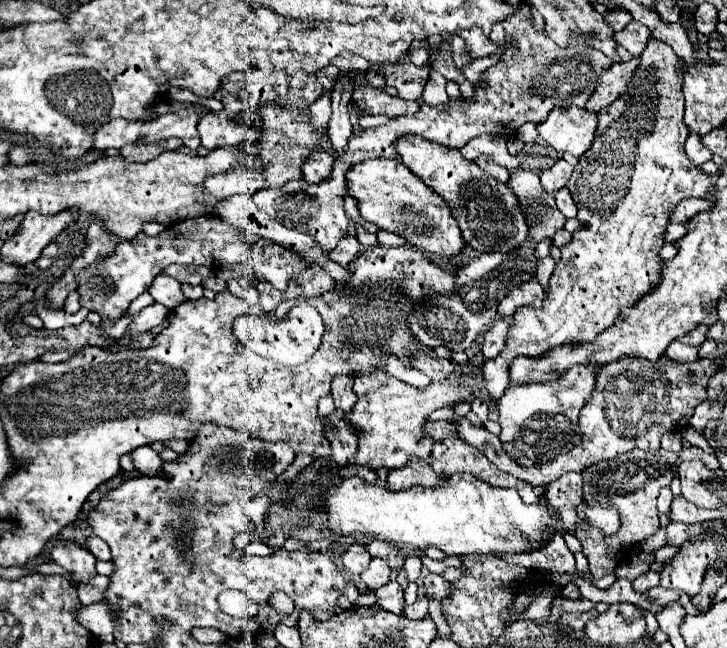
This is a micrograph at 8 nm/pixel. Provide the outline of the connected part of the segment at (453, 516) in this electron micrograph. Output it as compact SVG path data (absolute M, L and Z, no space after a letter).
M453 473L449 479L443 479L439 487L411 487L407 491L389 491L381 485L369 485L359 477L347 477L343 485L329 489L333 495L327 499L327 513L329 513L329 529L337 535L369 535L369 537L383 537L383 541L411 547L411 549L425 549L429 545L441 549L445 555L467 555L467 553L529 553L549 545L551 535L555 533L575 533L575 527L569 529L561 525L557 511L549 505L545 495L539 497L537 503L525 505L517 493L517 489L497 489L469 473Z

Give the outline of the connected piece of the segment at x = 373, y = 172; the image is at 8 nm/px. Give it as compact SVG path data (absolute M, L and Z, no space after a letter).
M369 159L353 165L347 171L347 191L357 201L357 209L365 221L401 235L419 251L435 251L437 255L451 257L459 255L465 247L449 205L399 159Z

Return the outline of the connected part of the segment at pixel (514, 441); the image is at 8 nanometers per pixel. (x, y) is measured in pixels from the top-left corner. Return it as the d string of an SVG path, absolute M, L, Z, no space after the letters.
M577 365L565 371L559 379L551 379L549 383L531 383L517 385L505 391L499 399L499 425L501 425L501 445L505 453L519 461L525 467L547 463L555 459L559 453L571 451L581 443L579 431L579 411L587 403L595 385L593 367Z

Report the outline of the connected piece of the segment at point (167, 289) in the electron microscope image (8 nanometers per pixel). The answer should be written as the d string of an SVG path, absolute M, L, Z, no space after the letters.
M165 273L155 277L153 285L149 287L149 293L157 303L165 305L167 309L175 309L179 303L185 301L185 297L181 293L181 283Z

